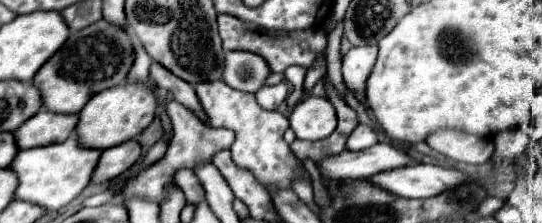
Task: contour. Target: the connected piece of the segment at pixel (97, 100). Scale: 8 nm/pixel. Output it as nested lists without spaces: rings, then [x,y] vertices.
[[[120,84],[118,88],[108,88],[98,96],[92,96],[78,112],[76,136],[82,148],[98,148],[106,150],[110,146],[118,146],[120,142],[134,140],[142,130],[152,122],[156,112],[156,98],[146,84]]]

